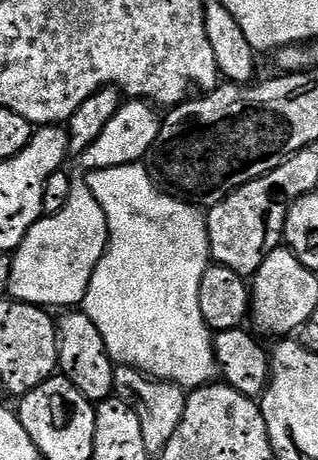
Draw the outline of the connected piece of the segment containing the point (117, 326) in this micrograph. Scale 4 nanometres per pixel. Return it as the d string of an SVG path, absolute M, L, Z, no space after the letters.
M142 162L88 171L85 178L89 189L93 189L93 197L97 197L101 209L105 209L107 252L101 257L101 261L89 281L89 289L83 298L81 310L83 314L89 316L93 325L97 325L97 333L101 333L101 337L105 341L111 362L121 367L132 367L138 371L143 371L153 379L163 379L166 383L176 383L178 387L184 389L207 386L216 378L217 364L213 346L213 332L211 328L205 325L205 317L201 317L201 301L197 301L197 292L201 289L201 277L212 262L206 214L200 208L194 207L192 203L182 203L179 199L173 198L172 195L160 191L159 186L152 181L151 175Z

